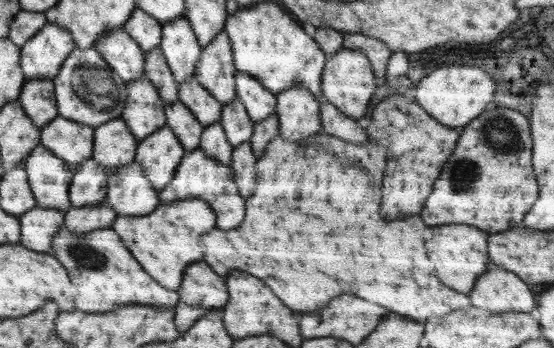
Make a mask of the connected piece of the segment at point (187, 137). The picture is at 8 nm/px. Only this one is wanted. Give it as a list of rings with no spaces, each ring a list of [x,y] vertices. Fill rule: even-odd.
[[[178,100],[166,105],[167,124],[175,136],[182,142],[183,148],[188,152],[199,146],[205,125],[200,124],[195,113],[182,101]]]

